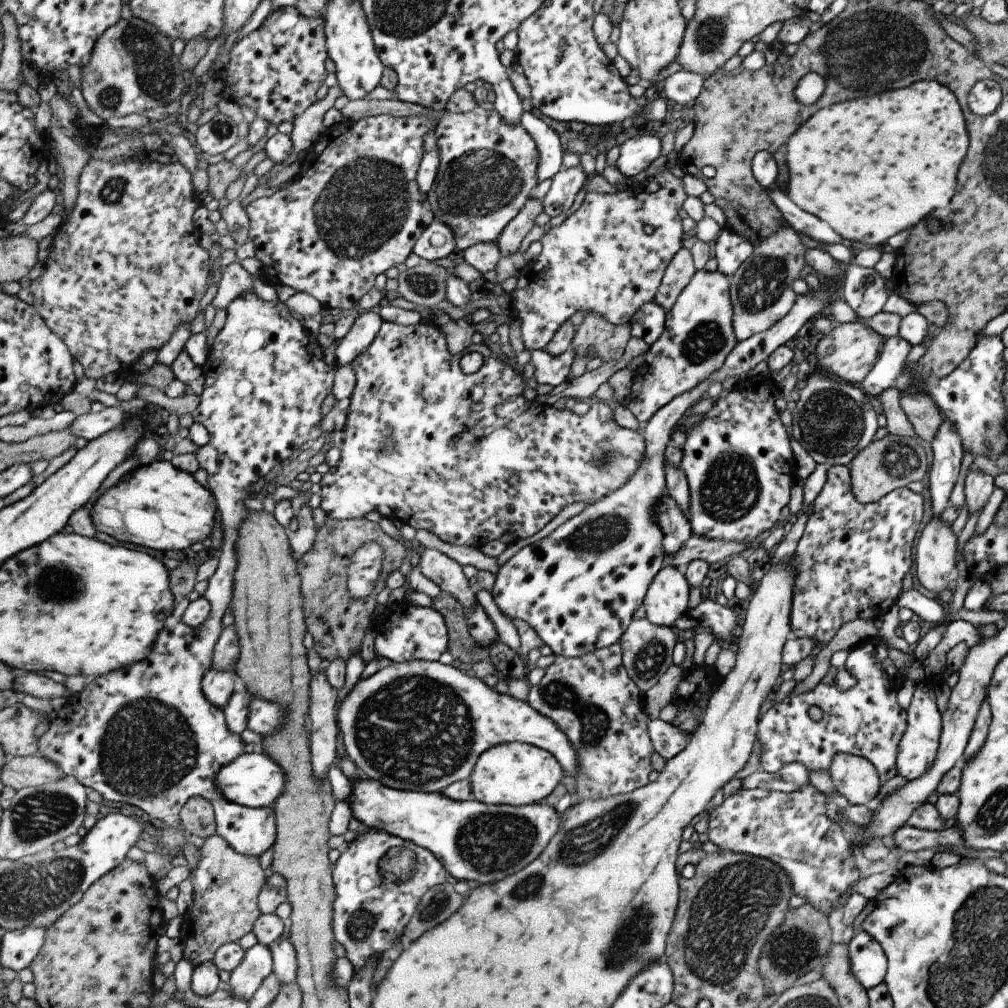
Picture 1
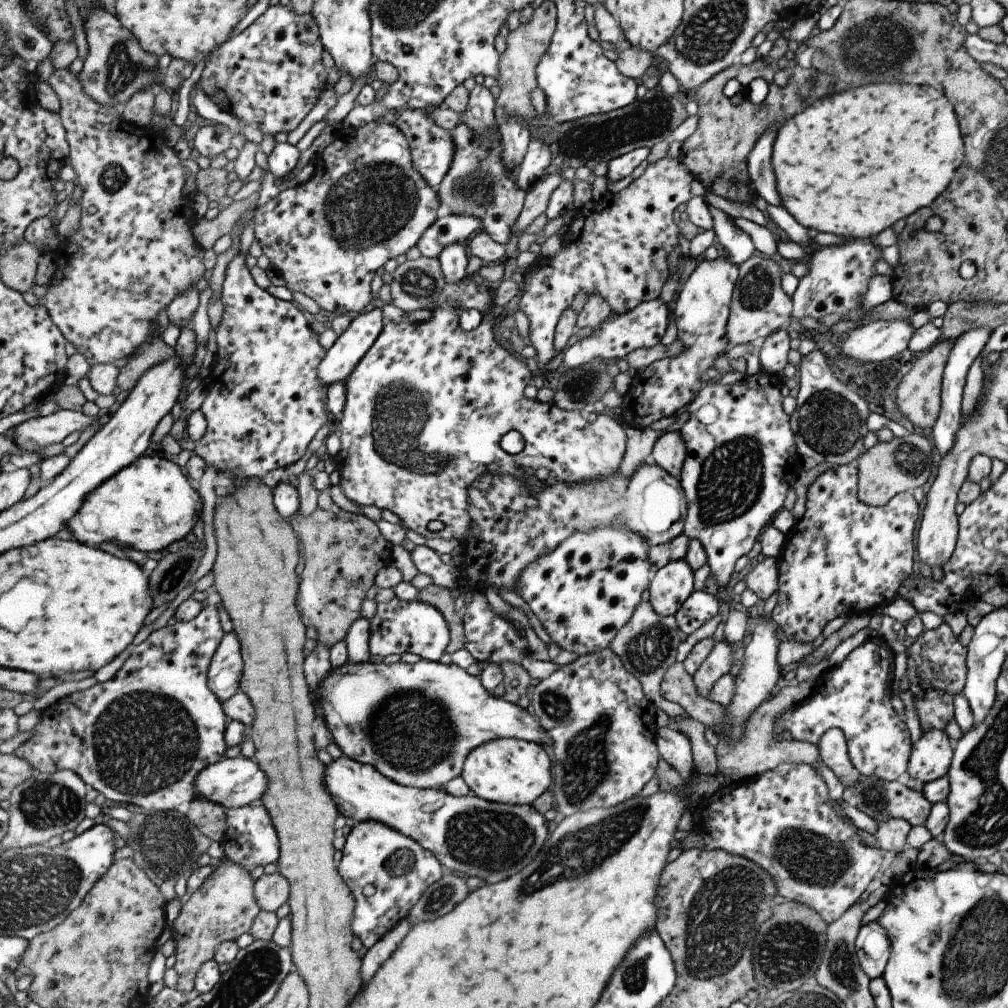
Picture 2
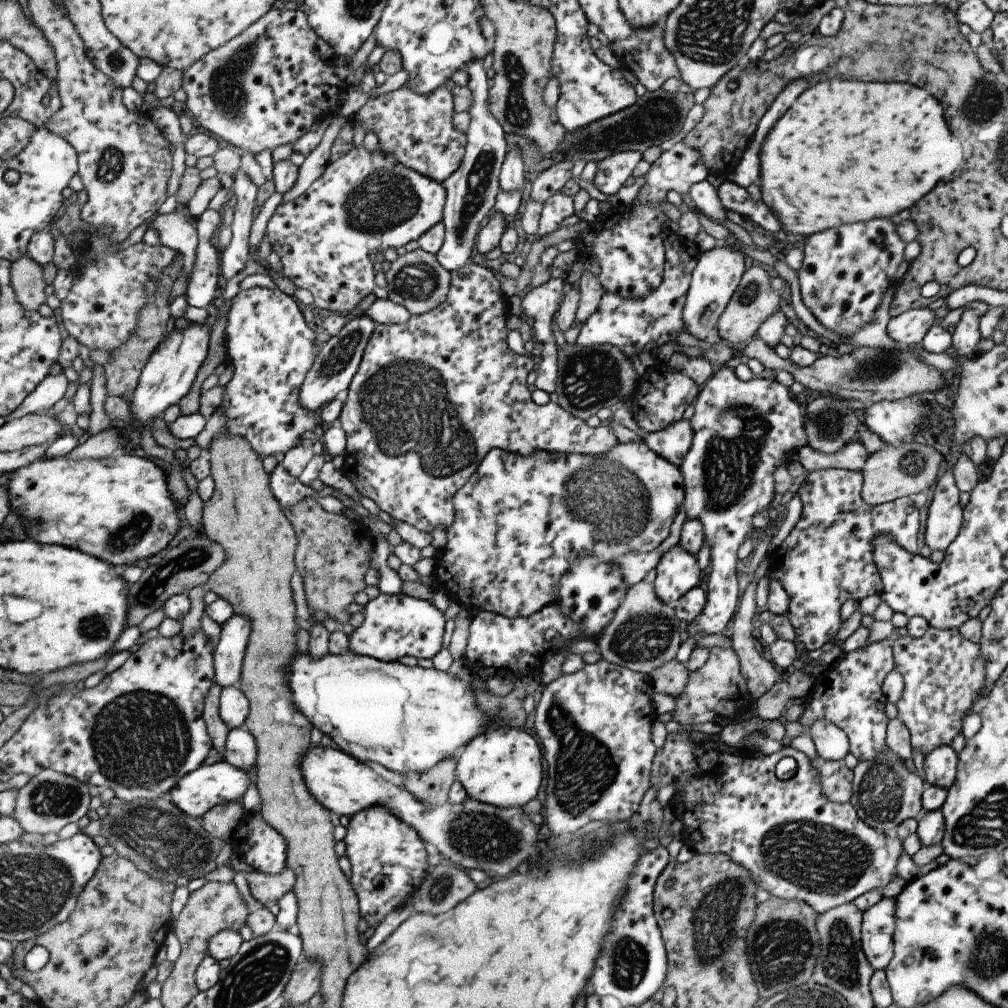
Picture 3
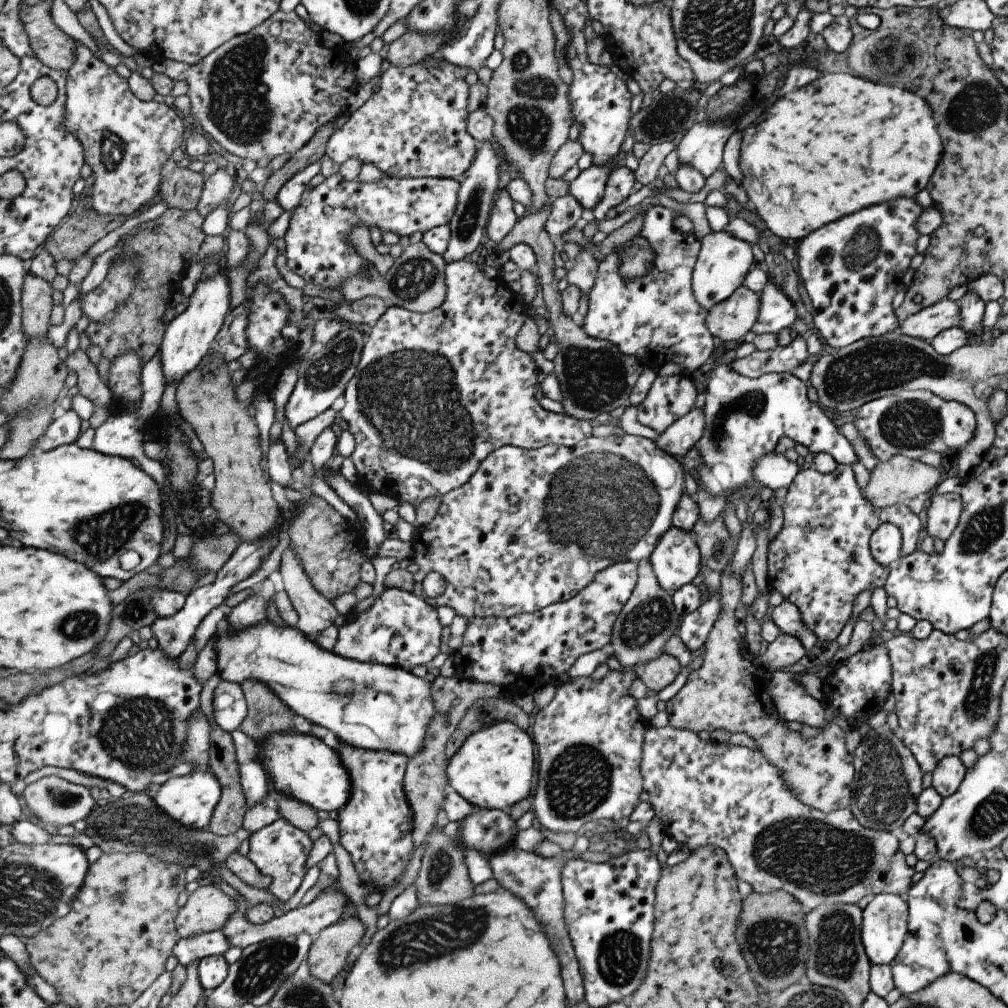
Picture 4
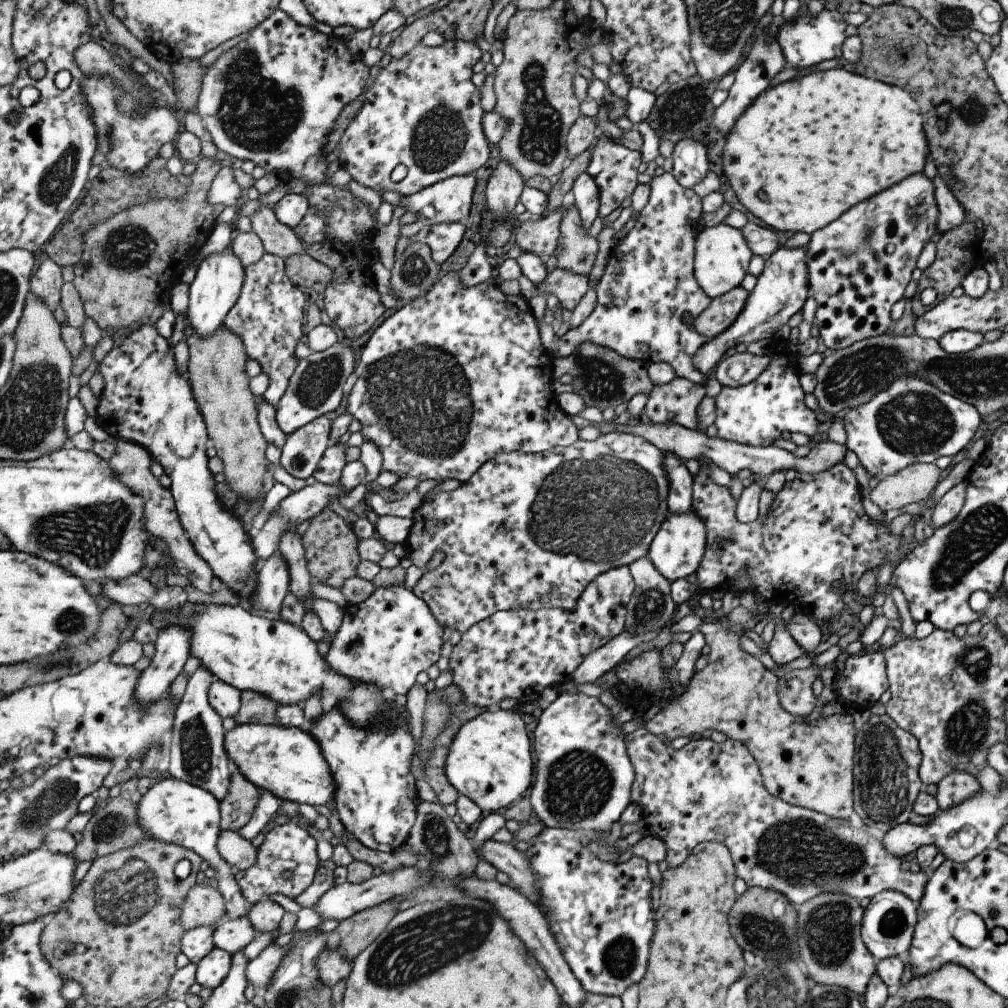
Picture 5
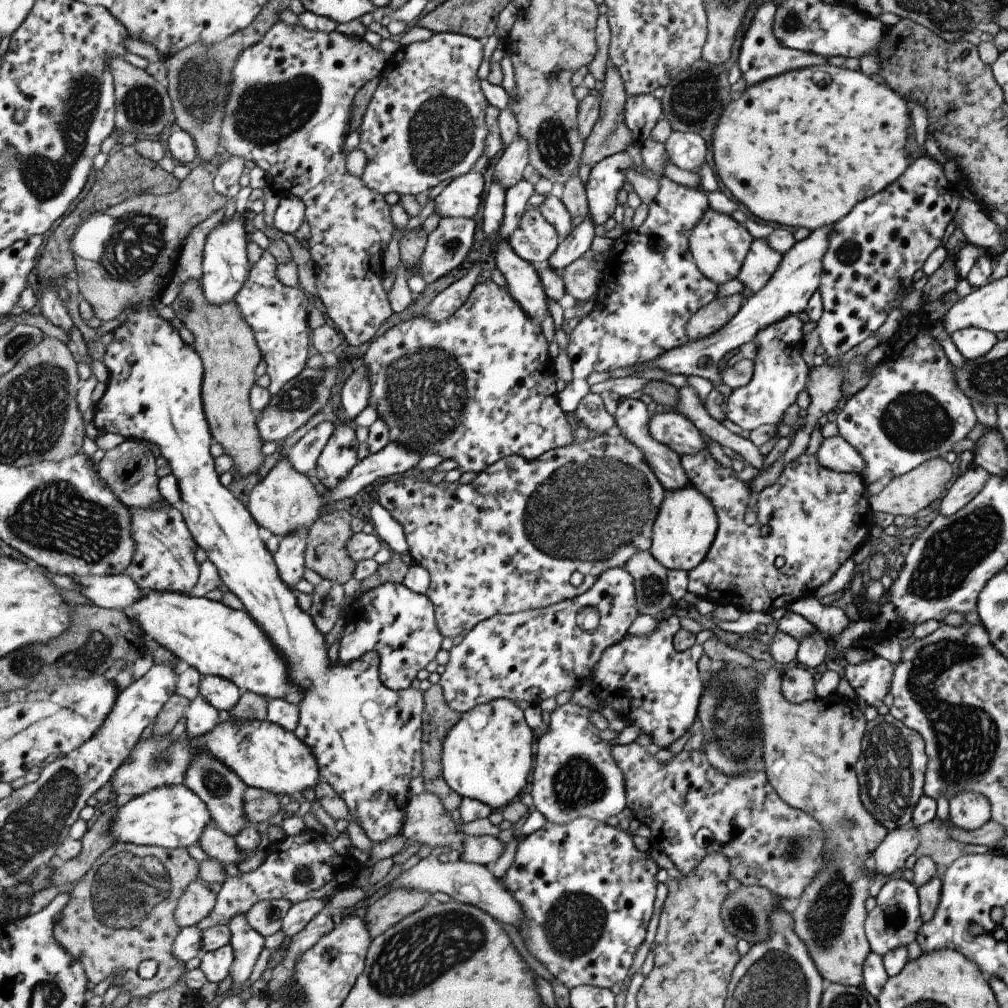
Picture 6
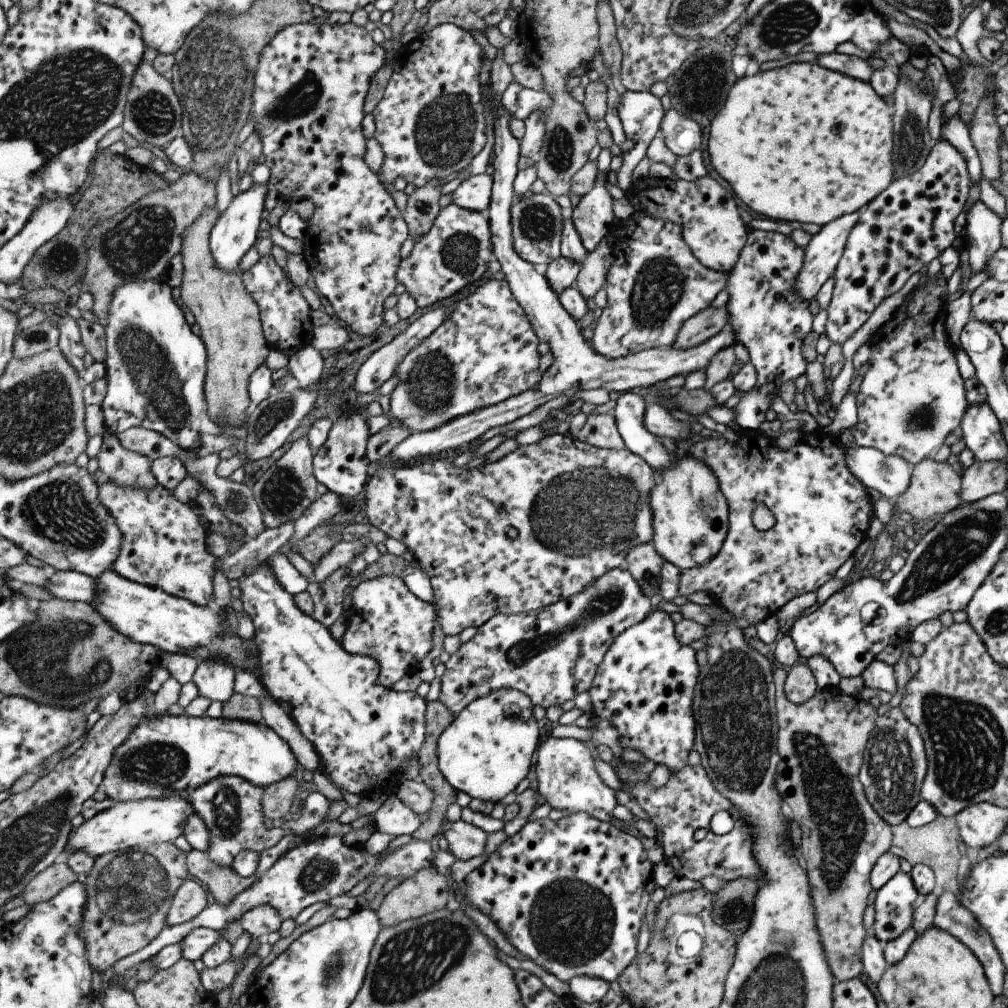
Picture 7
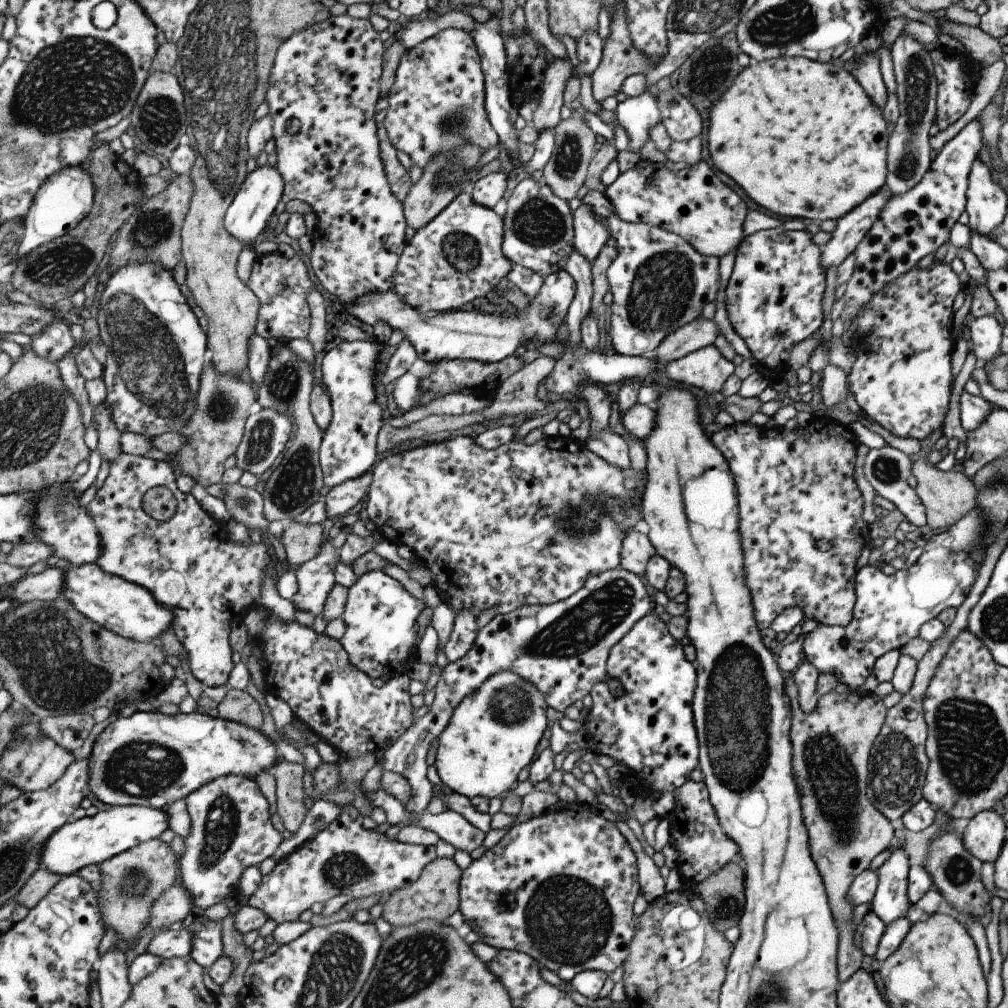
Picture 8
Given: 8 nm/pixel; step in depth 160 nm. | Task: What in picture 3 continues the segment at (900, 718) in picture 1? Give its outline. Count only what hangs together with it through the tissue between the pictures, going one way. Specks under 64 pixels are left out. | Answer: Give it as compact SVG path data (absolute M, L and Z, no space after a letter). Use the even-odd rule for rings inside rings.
M880 640L864 649L843 653L814 673L813 686L803 698L805 704L797 722L807 728L813 721L821 719L839 727L848 738L848 752L858 761L871 760L887 749L885 737L888 719L883 713L886 699L881 691L881 682L895 666L891 643Z

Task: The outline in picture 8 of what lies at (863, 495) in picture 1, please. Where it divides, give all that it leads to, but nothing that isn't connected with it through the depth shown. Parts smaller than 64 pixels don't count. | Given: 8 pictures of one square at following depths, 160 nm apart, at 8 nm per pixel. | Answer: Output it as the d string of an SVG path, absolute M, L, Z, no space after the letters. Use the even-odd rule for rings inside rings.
M925 438L920 442L920 450L915 455L915 461L912 463L910 473L915 477L915 494L919 497L924 506L926 524L931 530L938 531L939 528L949 528L955 521L958 521L964 514L976 508L975 493L972 480L963 473L953 471L939 471L933 468L933 465L923 462L925 456L930 452L932 439Z

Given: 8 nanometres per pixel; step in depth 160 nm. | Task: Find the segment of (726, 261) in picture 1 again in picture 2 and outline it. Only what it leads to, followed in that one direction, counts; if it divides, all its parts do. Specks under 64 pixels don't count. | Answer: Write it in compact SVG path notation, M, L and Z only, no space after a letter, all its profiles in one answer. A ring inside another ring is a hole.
M708 205L708 211L712 218L712 229L717 242L720 244L720 249L727 252L725 259L738 265L756 254L751 239L744 231L735 226L733 218L711 205Z

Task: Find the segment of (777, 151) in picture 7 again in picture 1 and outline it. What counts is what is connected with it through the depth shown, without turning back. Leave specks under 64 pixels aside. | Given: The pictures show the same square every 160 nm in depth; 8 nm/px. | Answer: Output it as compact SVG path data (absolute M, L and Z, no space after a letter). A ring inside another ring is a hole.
M930 80L915 81L907 85L907 88L887 90L887 92L881 92L881 94L871 94L871 96L865 96L865 100L857 98L857 100L839 102L839 104L833 104L833 106L820 108L817 112L809 115L805 122L802 122L788 135L785 143L785 164L788 170L785 192L795 206L798 206L803 212L812 214L822 220L845 243L855 240L855 242L864 242L869 246L875 247L880 244L885 247L885 242L889 236L893 236L893 234L897 234L905 228L914 227L919 221L925 221L923 218L931 215L931 210L934 211L936 208L943 208L949 204L954 195L953 186L956 187L955 168L957 168L959 160L965 156L967 147L966 122L955 95L952 95L947 88L938 82Z

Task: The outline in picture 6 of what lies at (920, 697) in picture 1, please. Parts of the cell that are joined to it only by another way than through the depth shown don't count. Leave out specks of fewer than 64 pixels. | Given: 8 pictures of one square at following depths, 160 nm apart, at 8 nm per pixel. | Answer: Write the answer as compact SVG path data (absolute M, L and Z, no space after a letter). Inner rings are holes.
M963 791L947 801L949 824L961 830L977 830L990 820L989 801L979 793Z

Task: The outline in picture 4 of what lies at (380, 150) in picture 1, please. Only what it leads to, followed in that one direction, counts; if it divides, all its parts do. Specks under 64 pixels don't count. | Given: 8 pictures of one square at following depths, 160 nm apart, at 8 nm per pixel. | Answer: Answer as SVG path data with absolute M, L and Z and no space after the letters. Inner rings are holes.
M339 174L326 178L319 186L304 194L301 204L294 210L285 233L285 256L288 268L301 276L307 284L315 283L337 291L339 287L352 279L352 276L362 275L363 258L350 240L350 234L355 227L377 226L380 232L394 232L398 236L411 236L424 233L432 228L449 225L458 207L459 191L462 182L457 179L440 179L423 177L420 179L399 179L384 176L378 183L369 184L343 180Z

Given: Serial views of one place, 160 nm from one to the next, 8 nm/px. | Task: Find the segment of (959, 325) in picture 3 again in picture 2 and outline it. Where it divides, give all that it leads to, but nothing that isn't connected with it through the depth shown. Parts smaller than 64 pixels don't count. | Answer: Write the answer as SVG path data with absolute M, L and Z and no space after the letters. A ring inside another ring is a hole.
M983 327L967 329L962 332L951 345L946 360L944 362L941 382L940 382L940 409L936 416L934 425L931 428L933 445L939 451L941 457L947 454L951 448L954 434L958 431L960 421L961 392L965 384L965 374L973 359L988 341L988 336Z

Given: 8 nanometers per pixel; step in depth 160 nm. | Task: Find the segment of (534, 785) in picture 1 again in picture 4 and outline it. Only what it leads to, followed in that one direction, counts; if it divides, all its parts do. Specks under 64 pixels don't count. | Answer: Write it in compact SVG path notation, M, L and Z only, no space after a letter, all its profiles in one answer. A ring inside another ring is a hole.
M501 721L475 731L463 743L447 768L449 784L476 809L507 811L517 802L532 796L535 776L535 744L523 728Z

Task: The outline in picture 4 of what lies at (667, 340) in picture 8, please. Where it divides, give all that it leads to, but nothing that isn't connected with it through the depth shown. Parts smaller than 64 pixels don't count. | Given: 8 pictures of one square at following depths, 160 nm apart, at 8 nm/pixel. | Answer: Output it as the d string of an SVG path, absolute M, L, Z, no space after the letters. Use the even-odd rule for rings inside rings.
M743 284L739 285L725 300L722 300L721 303L714 304L708 311L704 320L705 328L711 333L711 336L717 336L721 342L732 341L736 342L736 345L739 344L741 341L744 341L745 335L750 333L750 326L755 322L756 316L758 315L758 296L756 293L747 289Z

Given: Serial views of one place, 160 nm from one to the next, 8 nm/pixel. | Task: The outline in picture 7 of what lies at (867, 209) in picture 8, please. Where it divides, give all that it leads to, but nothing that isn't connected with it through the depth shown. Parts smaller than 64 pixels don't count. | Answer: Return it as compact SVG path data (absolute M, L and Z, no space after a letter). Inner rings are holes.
M861 210L853 211L824 224L806 244L803 264L794 282L794 289L802 299L811 300L817 294L817 291L825 280L834 273L836 264L843 254L846 238L853 226L855 226L860 212Z

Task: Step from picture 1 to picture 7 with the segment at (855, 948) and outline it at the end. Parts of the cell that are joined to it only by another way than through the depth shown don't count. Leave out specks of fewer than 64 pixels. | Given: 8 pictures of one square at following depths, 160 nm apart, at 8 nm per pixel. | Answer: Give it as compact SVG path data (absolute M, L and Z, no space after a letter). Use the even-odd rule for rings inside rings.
M897 871L876 890L873 901L874 921L869 930L883 944L903 929L911 927L912 912L922 897L913 886L910 876Z

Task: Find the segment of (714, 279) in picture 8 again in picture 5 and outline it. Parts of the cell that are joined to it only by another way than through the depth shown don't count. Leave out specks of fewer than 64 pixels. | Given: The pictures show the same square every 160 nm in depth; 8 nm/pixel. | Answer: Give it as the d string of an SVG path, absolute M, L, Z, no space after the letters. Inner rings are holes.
M670 173L655 176L649 183L650 194L647 204L641 208L635 226L627 232L625 237L618 236L612 248L611 256L597 286L595 286L596 304L591 314L577 327L569 329L563 336L554 334L555 326L544 322L539 324L539 334L543 346L551 351L553 360L567 358L583 345L591 342L596 346L609 348L617 352L626 360L639 360L648 366L651 363L665 362L671 366L675 377L704 384L707 377L701 375L693 366L695 352L699 352L703 344L708 341L693 328L693 320L709 305L710 298L703 294L695 278L692 276L692 263L694 260L694 244L697 234L703 226L699 223L701 216L701 199L693 189L681 188Z

